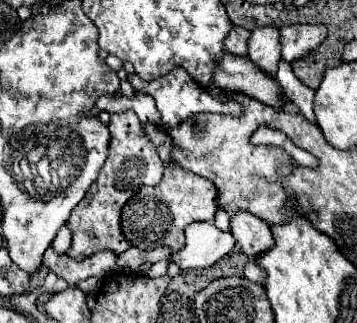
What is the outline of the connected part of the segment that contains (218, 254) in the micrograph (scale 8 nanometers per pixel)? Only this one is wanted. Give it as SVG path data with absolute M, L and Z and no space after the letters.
M213 221L205 223L191 223L185 229L187 235L187 245L173 253L173 259L181 269L203 269L215 265L221 257L225 257L233 245L235 239L227 231L221 231L213 225Z

